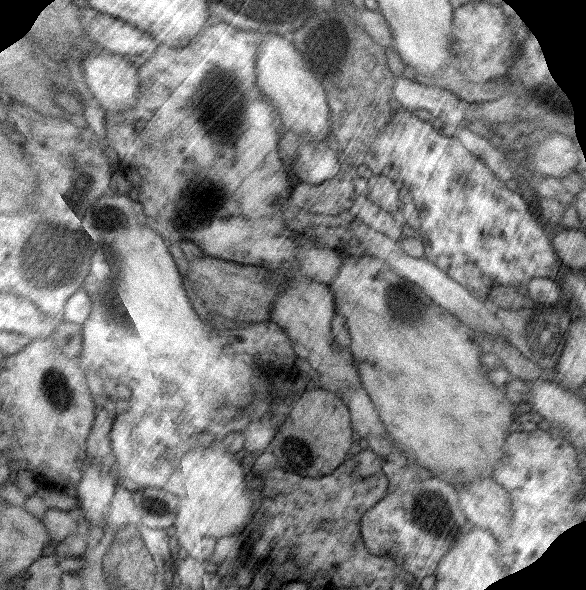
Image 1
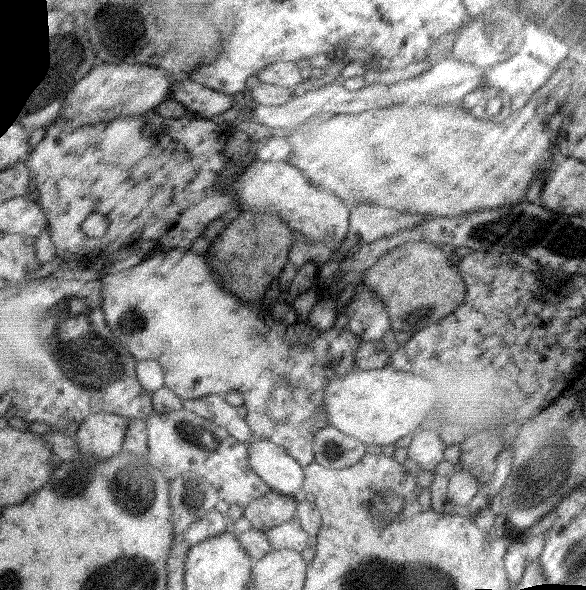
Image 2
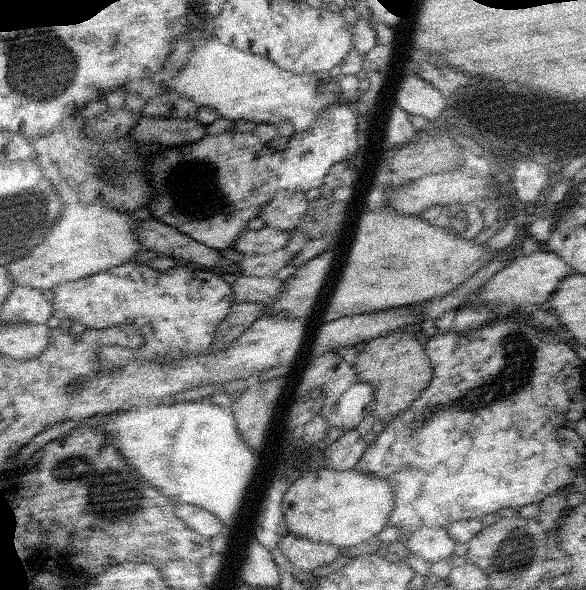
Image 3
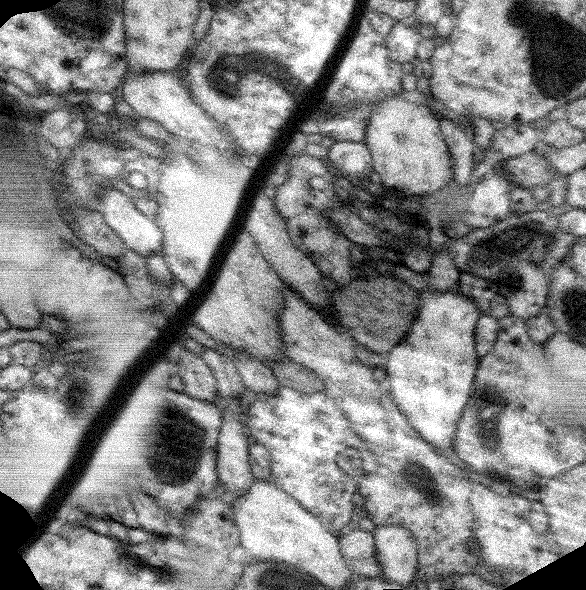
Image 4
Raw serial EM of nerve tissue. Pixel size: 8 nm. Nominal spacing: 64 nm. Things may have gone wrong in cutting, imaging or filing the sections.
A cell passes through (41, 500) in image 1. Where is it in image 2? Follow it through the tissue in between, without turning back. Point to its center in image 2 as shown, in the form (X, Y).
(265, 511)

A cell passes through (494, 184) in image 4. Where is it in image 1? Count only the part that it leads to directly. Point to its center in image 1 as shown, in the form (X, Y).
(94, 496)

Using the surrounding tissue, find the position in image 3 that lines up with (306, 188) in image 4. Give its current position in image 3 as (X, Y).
(338, 393)

